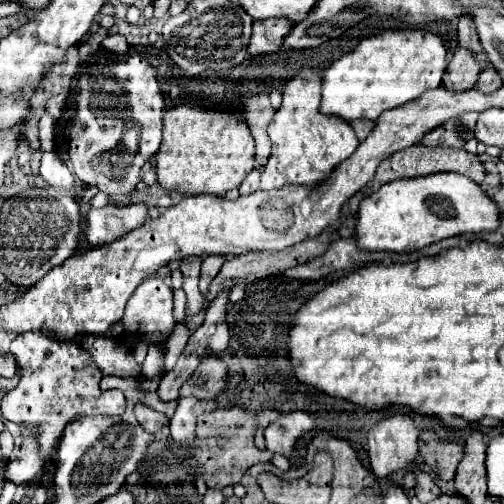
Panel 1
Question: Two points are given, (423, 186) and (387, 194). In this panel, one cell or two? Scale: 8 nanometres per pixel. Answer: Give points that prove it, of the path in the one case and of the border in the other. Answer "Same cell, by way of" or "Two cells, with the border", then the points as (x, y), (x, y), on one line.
Same cell, by way of (395, 199)

